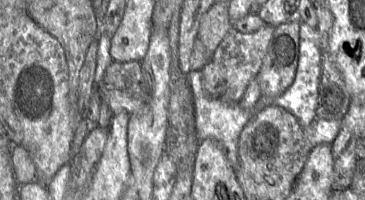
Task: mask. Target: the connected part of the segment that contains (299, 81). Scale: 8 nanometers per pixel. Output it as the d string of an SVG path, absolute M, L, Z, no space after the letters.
M300 22L299 57L292 85L274 99L274 103L291 112L301 124L305 137L312 148L321 143L331 144L337 137L342 122L327 120L317 114L318 89L321 78L320 34L317 28Z

